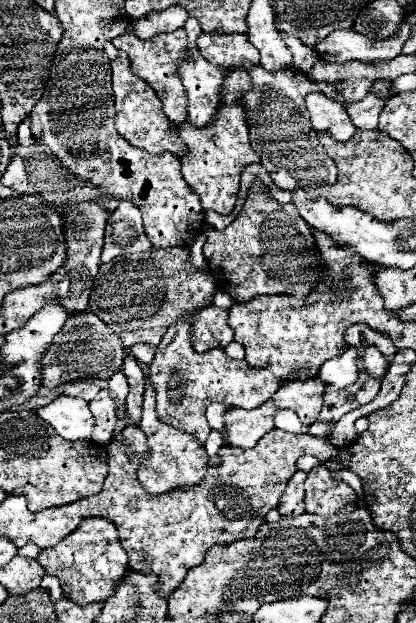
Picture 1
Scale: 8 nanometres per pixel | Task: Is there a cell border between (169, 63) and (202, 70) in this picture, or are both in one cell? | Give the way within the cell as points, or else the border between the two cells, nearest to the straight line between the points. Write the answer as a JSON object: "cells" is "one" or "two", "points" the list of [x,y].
{"cells":"two","points":[[184,29],[188,36],[190,58],[180,63],[179,72],[188,96],[187,121]]}

